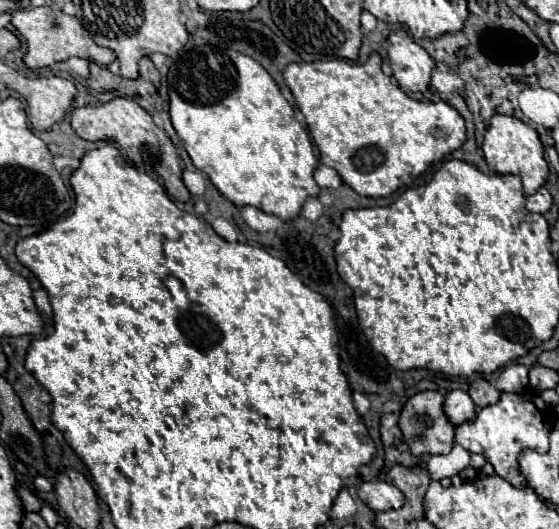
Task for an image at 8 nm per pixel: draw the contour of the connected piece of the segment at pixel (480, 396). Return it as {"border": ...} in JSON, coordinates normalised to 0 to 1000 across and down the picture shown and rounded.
{"border":[[[853,716],[853,720],[846,720],[846,724],[839,728],[835,743],[839,743],[839,750],[846,754],[846,762],[850,762],[853,769],[882,766],[882,762],[893,758],[893,747],[896,747],[896,743],[893,743],[875,720],[868,720],[868,716]]]}

